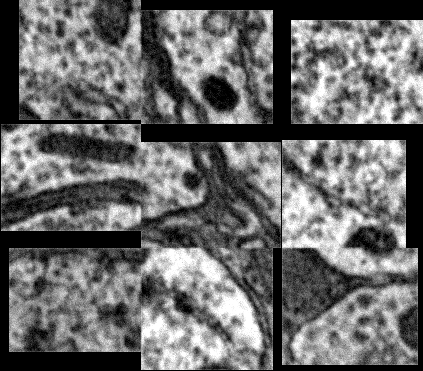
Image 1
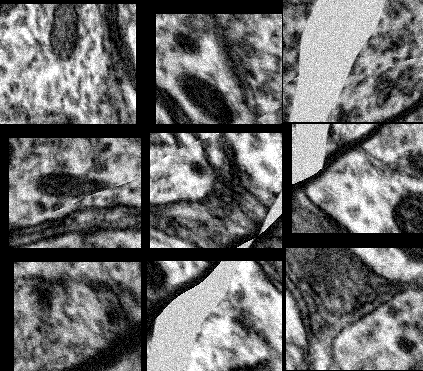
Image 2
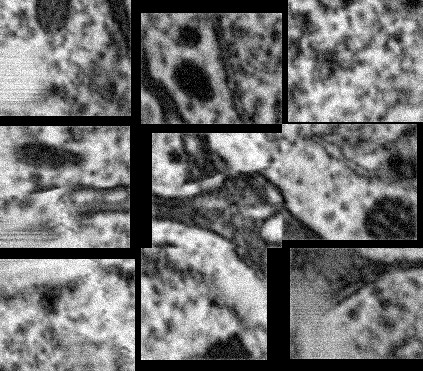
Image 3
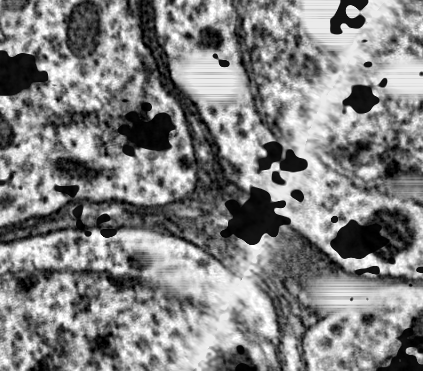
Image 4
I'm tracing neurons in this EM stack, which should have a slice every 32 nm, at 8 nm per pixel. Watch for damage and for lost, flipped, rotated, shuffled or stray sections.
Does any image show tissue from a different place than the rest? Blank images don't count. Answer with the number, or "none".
none

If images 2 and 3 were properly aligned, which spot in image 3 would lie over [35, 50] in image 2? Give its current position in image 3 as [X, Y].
[20, 20]

